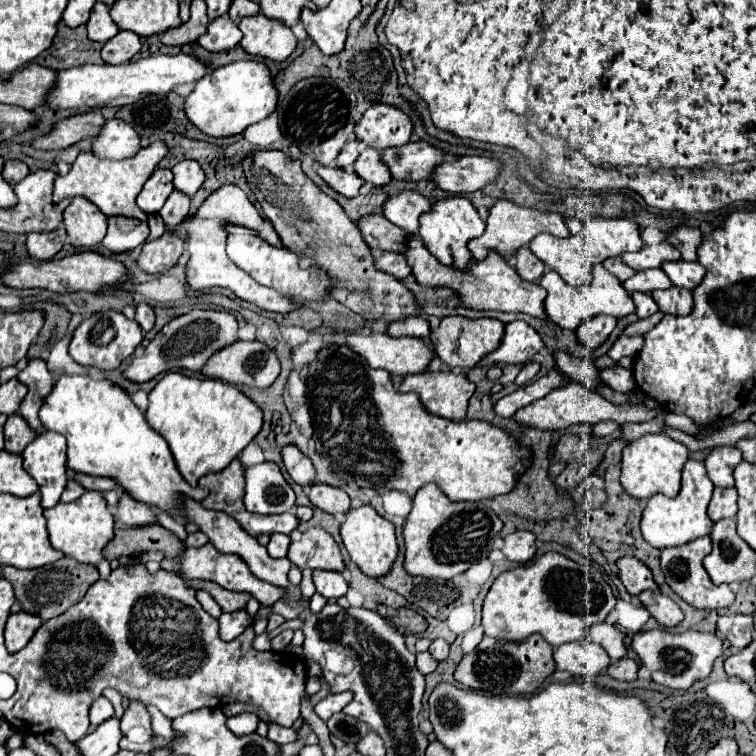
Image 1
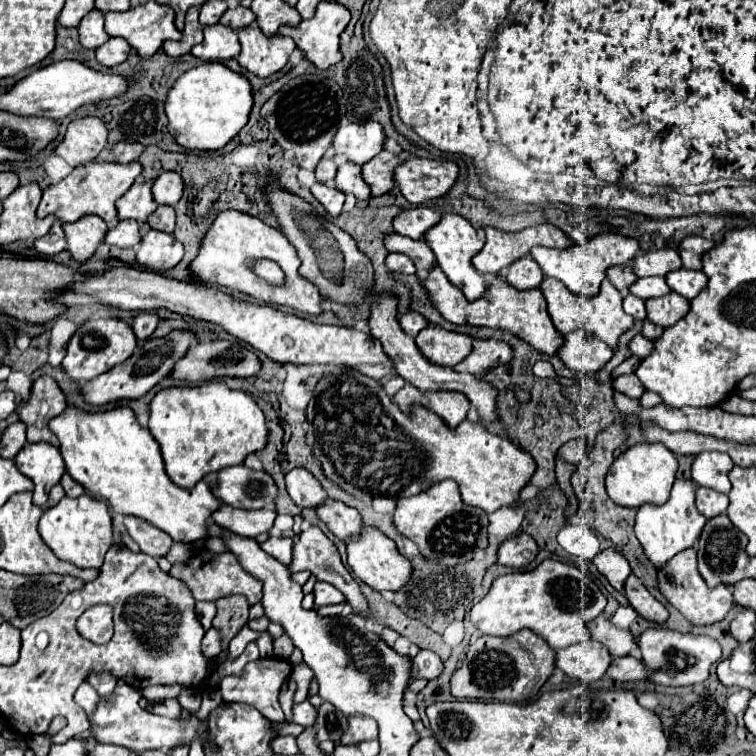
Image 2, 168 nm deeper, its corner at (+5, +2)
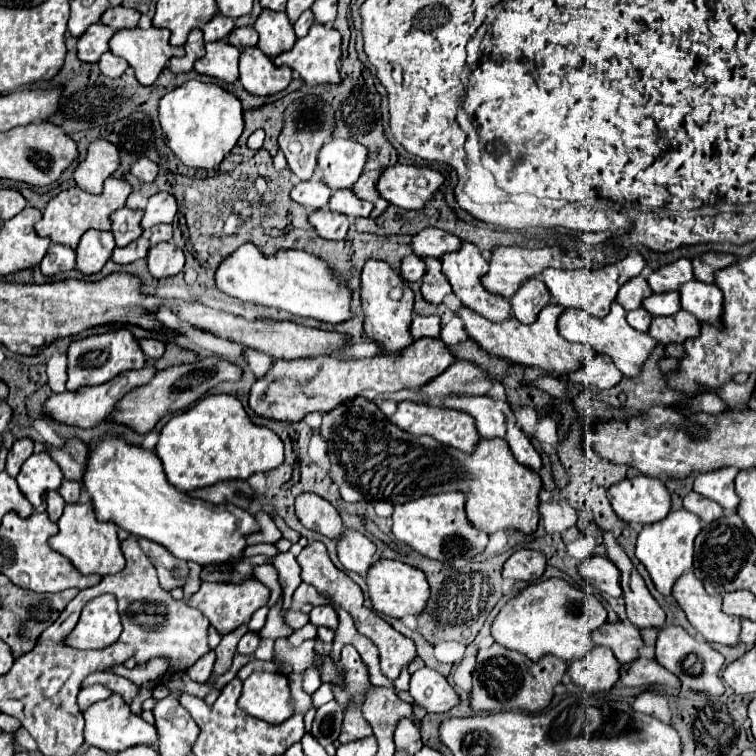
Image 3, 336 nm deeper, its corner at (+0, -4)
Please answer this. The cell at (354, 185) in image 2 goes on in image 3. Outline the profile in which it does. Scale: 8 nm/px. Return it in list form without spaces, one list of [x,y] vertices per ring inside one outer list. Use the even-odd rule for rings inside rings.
[[[338,190],[338,192],[334,192],[332,198],[330,198],[328,208],[332,212],[344,214],[348,218],[358,218],[358,216],[366,218],[372,212],[372,204],[364,202],[364,200],[358,200],[352,190]]]

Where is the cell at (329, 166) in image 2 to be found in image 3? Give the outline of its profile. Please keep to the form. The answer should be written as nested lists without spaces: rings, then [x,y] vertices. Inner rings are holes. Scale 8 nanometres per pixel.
[[[308,180],[308,182],[300,182],[292,188],[290,198],[308,208],[308,210],[318,210],[318,208],[326,208],[328,200],[332,196],[332,190],[322,182],[322,180]]]

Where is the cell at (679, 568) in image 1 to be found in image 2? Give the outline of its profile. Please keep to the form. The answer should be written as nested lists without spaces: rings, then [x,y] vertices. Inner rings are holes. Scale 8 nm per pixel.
[[[689,548],[681,554],[675,554],[661,570],[657,570],[657,584],[661,594],[691,622],[697,626],[715,624],[725,618],[729,612],[729,598],[733,598],[731,590],[727,586],[715,586],[707,588],[701,574],[697,574],[697,550]]]

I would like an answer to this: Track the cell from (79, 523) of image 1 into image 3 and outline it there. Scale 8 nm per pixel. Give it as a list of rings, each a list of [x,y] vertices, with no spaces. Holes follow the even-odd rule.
[[[90,500],[66,504],[64,514],[58,520],[60,534],[50,538],[50,546],[66,556],[76,570],[82,574],[116,574],[124,568],[124,556],[120,550],[120,540],[116,536],[116,526],[112,522],[100,522],[94,516],[94,508],[90,508]]]

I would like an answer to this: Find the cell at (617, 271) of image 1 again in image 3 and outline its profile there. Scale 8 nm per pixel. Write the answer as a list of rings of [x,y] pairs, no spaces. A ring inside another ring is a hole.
[[[636,276],[636,278],[628,280],[628,282],[620,288],[616,300],[618,300],[618,304],[620,304],[626,312],[630,312],[630,310],[634,310],[634,308],[640,308],[640,306],[642,306],[642,300],[644,300],[646,296],[650,296],[650,294],[652,294],[652,290],[650,290],[648,282],[646,282],[642,276]]]

